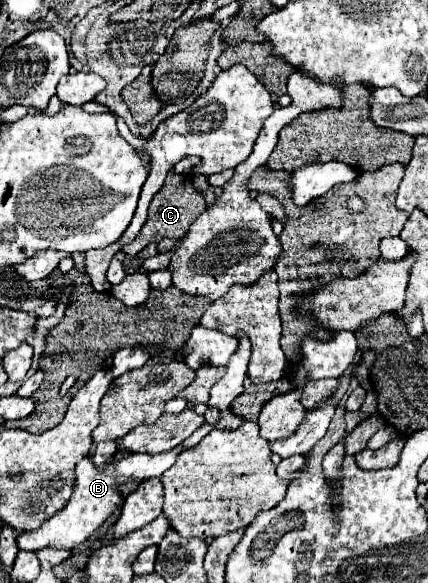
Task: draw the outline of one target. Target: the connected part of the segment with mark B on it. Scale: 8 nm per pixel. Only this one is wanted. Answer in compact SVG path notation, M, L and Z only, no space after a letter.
M201 425L199 431L195 431L189 439L183 441L181 447L169 451L169 453L159 453L159 455L141 455L141 453L129 453L121 459L109 459L105 463L105 467L97 467L91 457L83 457L77 467L75 467L75 479L73 479L73 495L67 501L65 509L55 513L51 519L47 519L39 529L35 531L23 531L17 537L17 545L23 551L39 551L45 547L51 549L75 549L79 547L83 541L87 541L93 533L97 533L101 529L101 525L121 507L123 503L123 495L121 495L121 487L129 481L129 479L139 479L145 481L149 477L159 477L161 473L165 473L177 459L181 449L193 447L195 443L199 443L209 431L213 429L213 425Z

